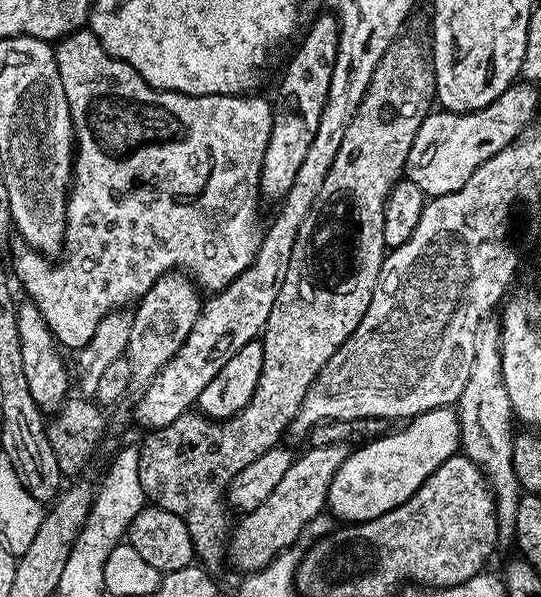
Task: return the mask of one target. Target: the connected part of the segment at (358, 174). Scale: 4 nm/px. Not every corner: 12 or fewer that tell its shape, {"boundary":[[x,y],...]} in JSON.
{"boundary":[[400,34],[345,129],[233,417],[139,447],[208,572],[227,486],[283,434],[373,301],[383,210],[436,102]]}

